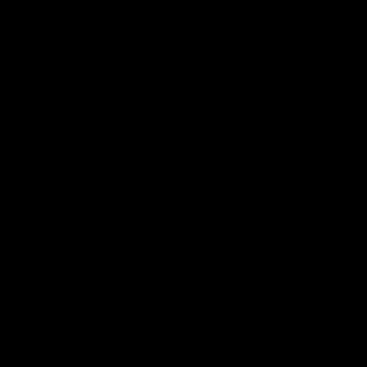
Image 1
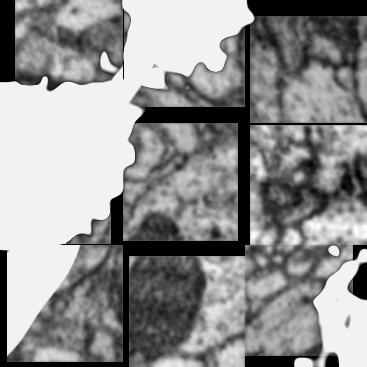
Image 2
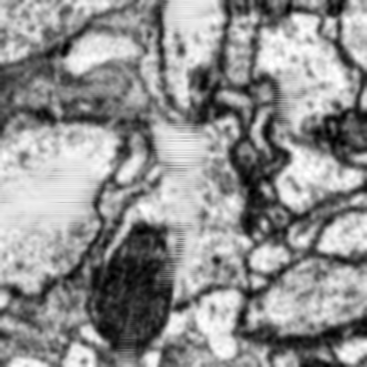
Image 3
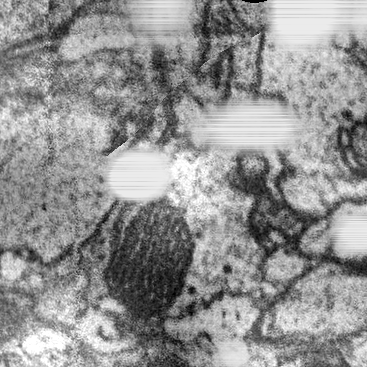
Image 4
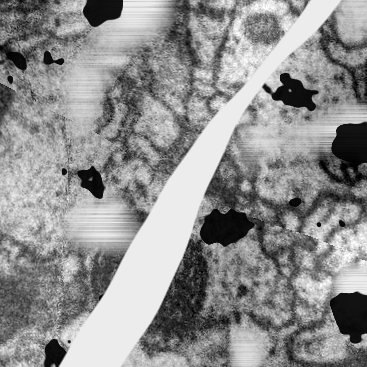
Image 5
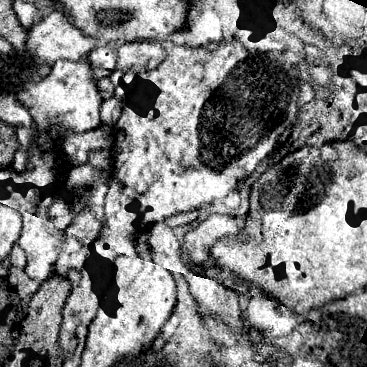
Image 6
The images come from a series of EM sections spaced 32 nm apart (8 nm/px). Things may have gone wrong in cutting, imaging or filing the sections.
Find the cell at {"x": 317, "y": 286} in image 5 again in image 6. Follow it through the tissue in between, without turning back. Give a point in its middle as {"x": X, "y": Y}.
{"x": 136, "y": 55}

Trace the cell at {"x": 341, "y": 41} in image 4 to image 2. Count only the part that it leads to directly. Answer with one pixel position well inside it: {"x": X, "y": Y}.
{"x": 344, "y": 77}

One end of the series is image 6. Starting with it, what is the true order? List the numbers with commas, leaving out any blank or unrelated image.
6, 2, 3, 4, 5

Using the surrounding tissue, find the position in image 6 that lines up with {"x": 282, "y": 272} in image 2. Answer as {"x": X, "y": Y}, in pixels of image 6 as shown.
{"x": 115, "y": 61}

